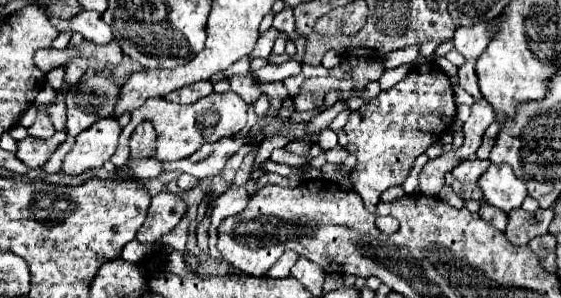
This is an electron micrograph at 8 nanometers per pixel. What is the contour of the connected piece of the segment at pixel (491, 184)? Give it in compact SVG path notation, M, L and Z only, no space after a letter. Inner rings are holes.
M490 165L488 171L478 179L478 183L482 187L484 201L506 213L518 209L528 197L524 183L516 179L512 167L508 165Z

